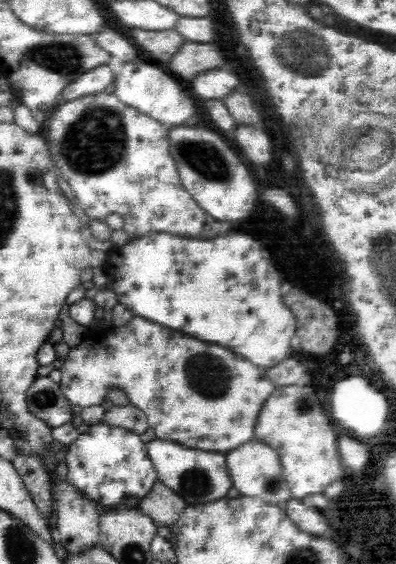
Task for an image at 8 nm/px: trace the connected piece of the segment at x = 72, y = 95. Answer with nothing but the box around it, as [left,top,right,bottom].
[57,65,115,105]

